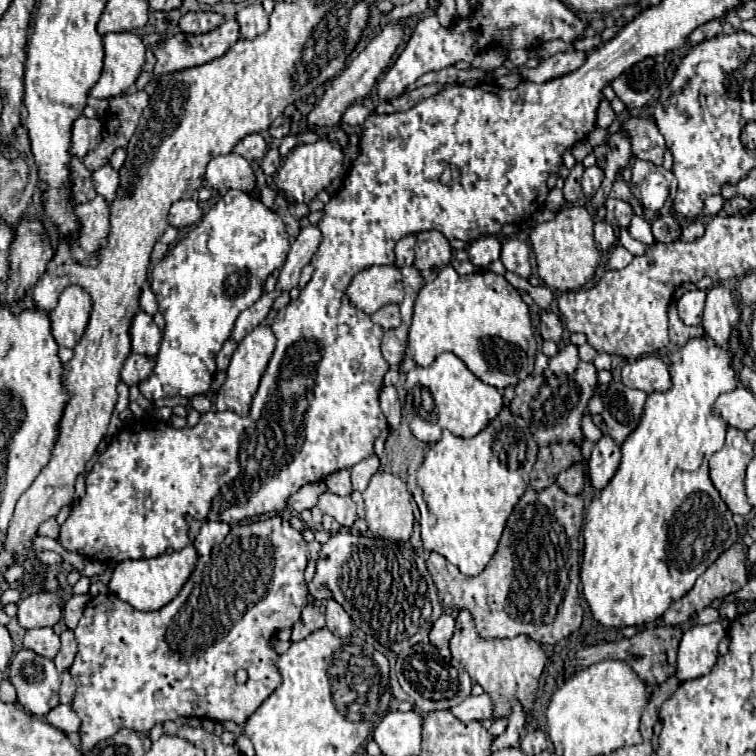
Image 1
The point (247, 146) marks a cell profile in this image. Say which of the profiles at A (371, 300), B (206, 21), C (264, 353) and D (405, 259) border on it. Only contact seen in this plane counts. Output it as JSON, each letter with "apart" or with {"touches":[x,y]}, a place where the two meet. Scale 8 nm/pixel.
{"A":"apart","B":"apart","C":"apart","D":"apart"}

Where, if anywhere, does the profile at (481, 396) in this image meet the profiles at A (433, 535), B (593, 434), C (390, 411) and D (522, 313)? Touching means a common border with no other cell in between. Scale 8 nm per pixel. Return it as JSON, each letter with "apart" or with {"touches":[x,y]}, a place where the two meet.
{"A":{"touches":[466,438]},"B":"apart","C":{"touches":[401,408]},"D":{"touches":[466,367]}}

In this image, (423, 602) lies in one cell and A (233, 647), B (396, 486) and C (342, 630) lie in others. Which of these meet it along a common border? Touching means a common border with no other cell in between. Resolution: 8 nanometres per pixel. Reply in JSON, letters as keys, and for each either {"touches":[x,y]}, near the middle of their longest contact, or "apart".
{"A":{"touches":[308,590]},"B":{"touches":[388,539]},"C":{"touches":[343,608]}}

